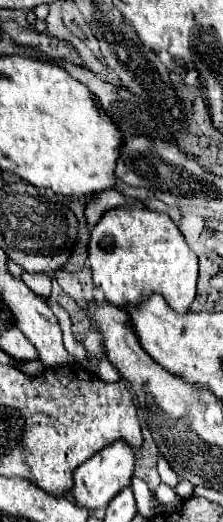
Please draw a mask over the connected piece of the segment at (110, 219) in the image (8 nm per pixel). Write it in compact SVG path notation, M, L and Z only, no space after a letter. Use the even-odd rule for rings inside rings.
M140 202L124 204L102 214L90 234L88 262L94 286L100 288L106 300L118 308L136 306L150 296L160 294L178 314L186 314L196 298L196 254L166 214L152 212Z

